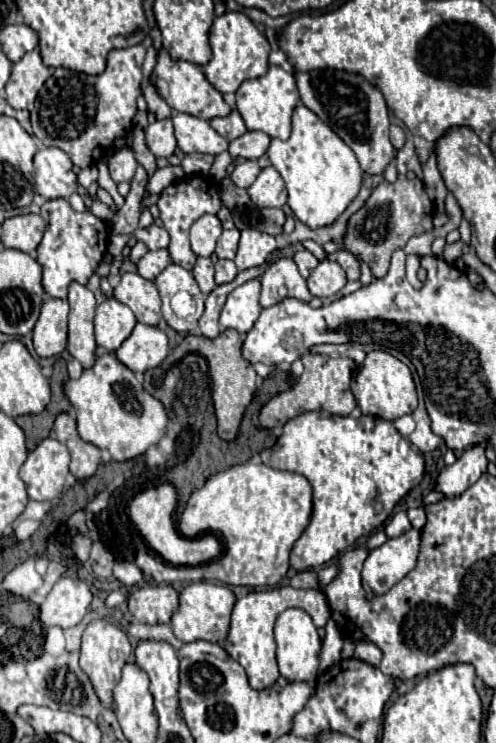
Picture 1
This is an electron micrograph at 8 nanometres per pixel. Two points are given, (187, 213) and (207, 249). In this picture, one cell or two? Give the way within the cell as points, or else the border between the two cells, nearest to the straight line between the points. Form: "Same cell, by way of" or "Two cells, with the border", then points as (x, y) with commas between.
Two cells, with the border (197, 257), (192, 252), (190, 244), (190, 228), (198, 218), (206, 214), (216, 215)

